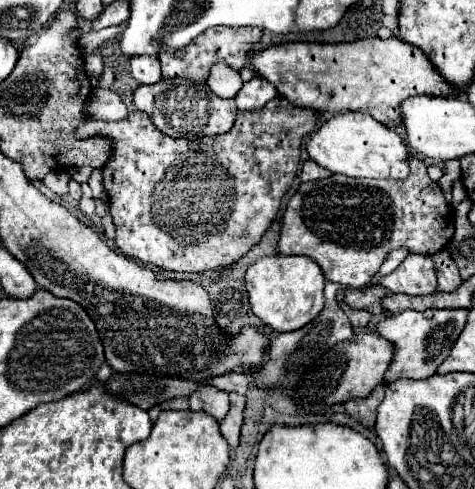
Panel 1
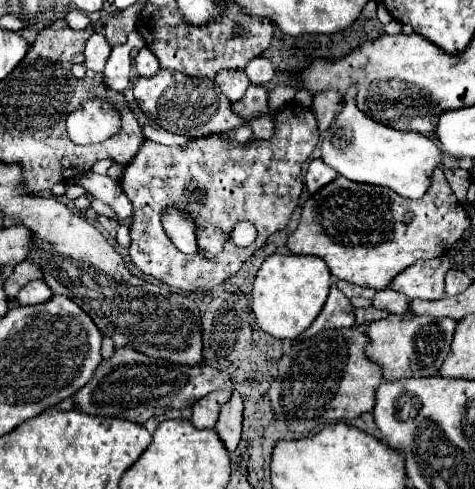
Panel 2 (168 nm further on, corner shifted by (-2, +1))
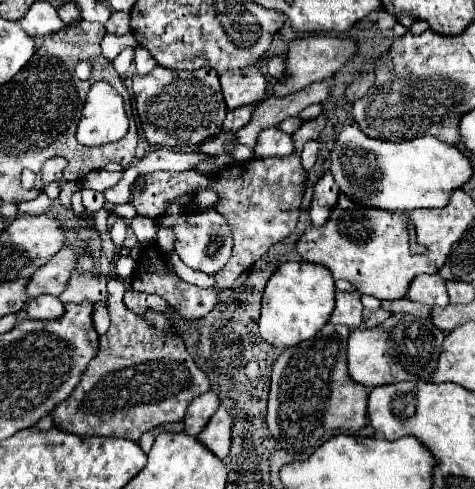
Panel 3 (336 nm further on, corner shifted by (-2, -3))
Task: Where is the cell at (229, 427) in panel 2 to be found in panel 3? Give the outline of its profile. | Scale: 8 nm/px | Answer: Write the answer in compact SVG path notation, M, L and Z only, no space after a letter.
M220 405L206 429L198 435L198 441L202 441L206 447L212 449L212 453L220 459L224 459L230 453L232 445L232 415L230 409Z

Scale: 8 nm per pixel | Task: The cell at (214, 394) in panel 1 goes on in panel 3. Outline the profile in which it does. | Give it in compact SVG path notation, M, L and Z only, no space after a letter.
M206 391L206 393L202 393L200 397L196 397L196 399L190 403L188 411L186 411L186 417L184 417L186 429L184 429L184 431L186 431L188 435L196 437L196 435L208 425L210 417L216 413L218 405L220 405L220 397L218 397L218 393L214 393L214 391Z

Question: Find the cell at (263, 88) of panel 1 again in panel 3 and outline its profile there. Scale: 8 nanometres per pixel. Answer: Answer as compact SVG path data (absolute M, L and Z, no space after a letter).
M242 105L242 107L236 107L236 109L228 111L226 119L224 119L224 129L240 129L240 127L244 127L250 121L252 111L254 111L254 105Z

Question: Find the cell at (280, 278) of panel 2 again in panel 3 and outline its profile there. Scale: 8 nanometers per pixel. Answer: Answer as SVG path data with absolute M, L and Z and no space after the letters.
M306 261L282 263L272 273L262 293L262 339L274 347L292 347L314 337L314 333L326 325L334 309L334 291L334 277L326 267Z

